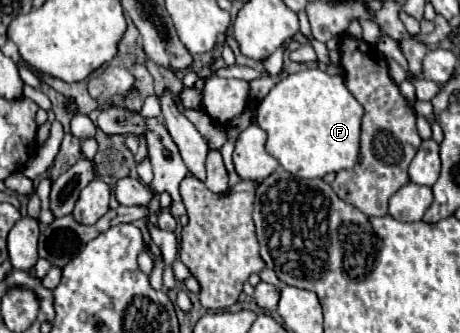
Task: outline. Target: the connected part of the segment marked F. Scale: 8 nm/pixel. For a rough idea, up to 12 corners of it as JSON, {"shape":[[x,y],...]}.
{"shape":[[304,70],[256,110],[266,150],[298,178],[358,162],[362,104]]}

